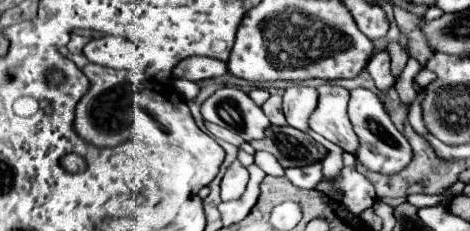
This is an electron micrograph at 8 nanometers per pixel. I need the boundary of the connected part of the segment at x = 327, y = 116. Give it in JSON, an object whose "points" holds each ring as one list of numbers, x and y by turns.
{"points":[[332,84,318,86,318,106,312,112,308,124,314,132,340,146,344,152,358,150,358,138,346,114,348,90]]}

